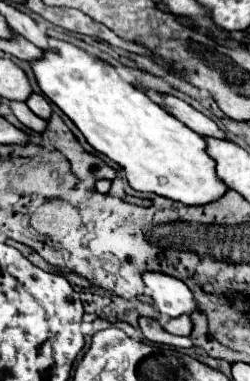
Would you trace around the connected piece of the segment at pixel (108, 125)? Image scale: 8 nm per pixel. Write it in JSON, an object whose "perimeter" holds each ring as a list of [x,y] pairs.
{"perimeter":[[[50,37],[50,47],[58,49],[56,51],[44,51],[44,59],[32,61],[32,71],[38,79],[38,85],[42,93],[54,101],[70,119],[72,123],[80,129],[80,133],[86,137],[86,141],[112,159],[116,165],[120,165],[126,173],[126,179],[132,189],[136,191],[146,191],[146,193],[156,193],[162,197],[168,197],[172,201],[180,201],[184,205],[204,205],[212,203],[228,191],[226,183],[216,175],[214,171],[214,159],[206,155],[206,141],[204,137],[196,135],[192,129],[188,129],[184,123],[180,123],[176,117],[168,115],[160,105],[156,105],[144,91],[138,87],[132,87],[120,75],[110,67],[108,63],[100,63],[92,59],[86,51],[74,47],[72,43],[58,41]]]}

